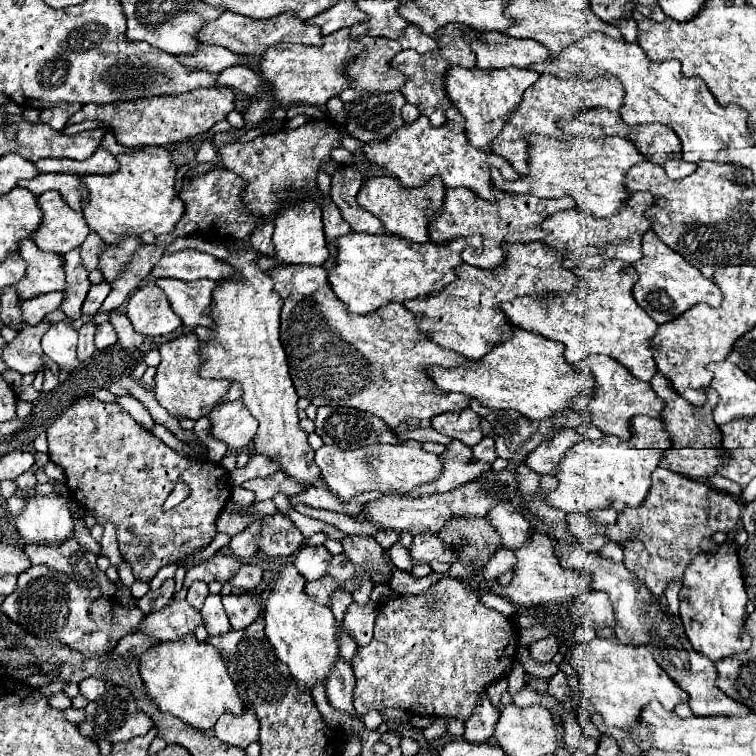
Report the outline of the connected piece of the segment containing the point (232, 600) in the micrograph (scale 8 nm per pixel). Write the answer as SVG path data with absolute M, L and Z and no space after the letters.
M228 594L222 596L222 602L234 630L248 628L260 614L258 600L250 594Z

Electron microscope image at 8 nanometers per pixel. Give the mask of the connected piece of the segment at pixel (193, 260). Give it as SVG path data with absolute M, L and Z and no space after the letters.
M180 250L174 254L164 254L156 266L150 270L154 278L178 278L184 282L210 278L210 280L222 280L238 276L232 266L224 264L222 260L196 252L196 250Z

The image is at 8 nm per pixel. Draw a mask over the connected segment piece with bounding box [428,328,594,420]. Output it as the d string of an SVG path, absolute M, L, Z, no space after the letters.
M514 328L508 340L496 344L496 348L492 348L476 364L458 368L430 366L428 376L438 388L446 392L460 392L478 400L486 408L510 408L530 420L542 420L556 412L568 410L576 394L590 392L594 388L592 374L584 376L580 370L566 362L564 346L560 342L548 340L540 334L532 334L524 328Z

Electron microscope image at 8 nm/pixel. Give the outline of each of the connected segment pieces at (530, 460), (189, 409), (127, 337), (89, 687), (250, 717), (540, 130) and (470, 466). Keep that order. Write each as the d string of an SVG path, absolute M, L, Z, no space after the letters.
M556 430L550 440L540 442L532 450L532 454L526 458L526 464L538 474L554 476L560 458L566 454L570 446L574 446L580 440L584 440L584 436L580 436L576 430Z
M184 334L172 342L158 346L162 362L158 364L158 372L156 372L156 400L172 416L180 414L192 420L208 416L216 406L218 398L224 396L224 392L228 392L230 388L228 380L204 380L198 376L200 372L198 348L200 348L200 340L194 334Z
M112 310L110 312L110 324L114 326L114 330L118 334L118 342L122 344L124 350L138 350L142 346L144 336L134 332L134 328L132 328L132 324L124 312Z
M86 678L84 682L80 682L80 694L82 694L86 700L96 700L96 698L100 698L106 690L108 690L108 682L106 682L106 680Z
M244 710L244 714L222 714L214 726L214 736L228 746L248 746L258 740L260 722L252 710Z
M602 72L598 80L587 80L584 75L572 76L564 80L552 74L550 76L542 74L534 82L534 86L524 92L522 104L512 112L512 118L504 124L502 132L492 140L492 150L498 156L504 156L518 174L528 174L528 142L524 138L526 134L542 134L542 136L566 140L568 136L556 126L558 118L574 118L576 110L586 106L598 106L598 104L610 106L610 110L618 112L622 100L624 100L624 88L607 72Z
M452 440L450 444L446 444L446 450L440 454L440 458L442 458L440 478L434 484L418 486L416 490L412 490L404 496L428 496L428 494L456 490L462 484L476 480L484 472L492 470L490 464L476 462L476 458L472 458L472 450L466 444L460 444L458 440Z

